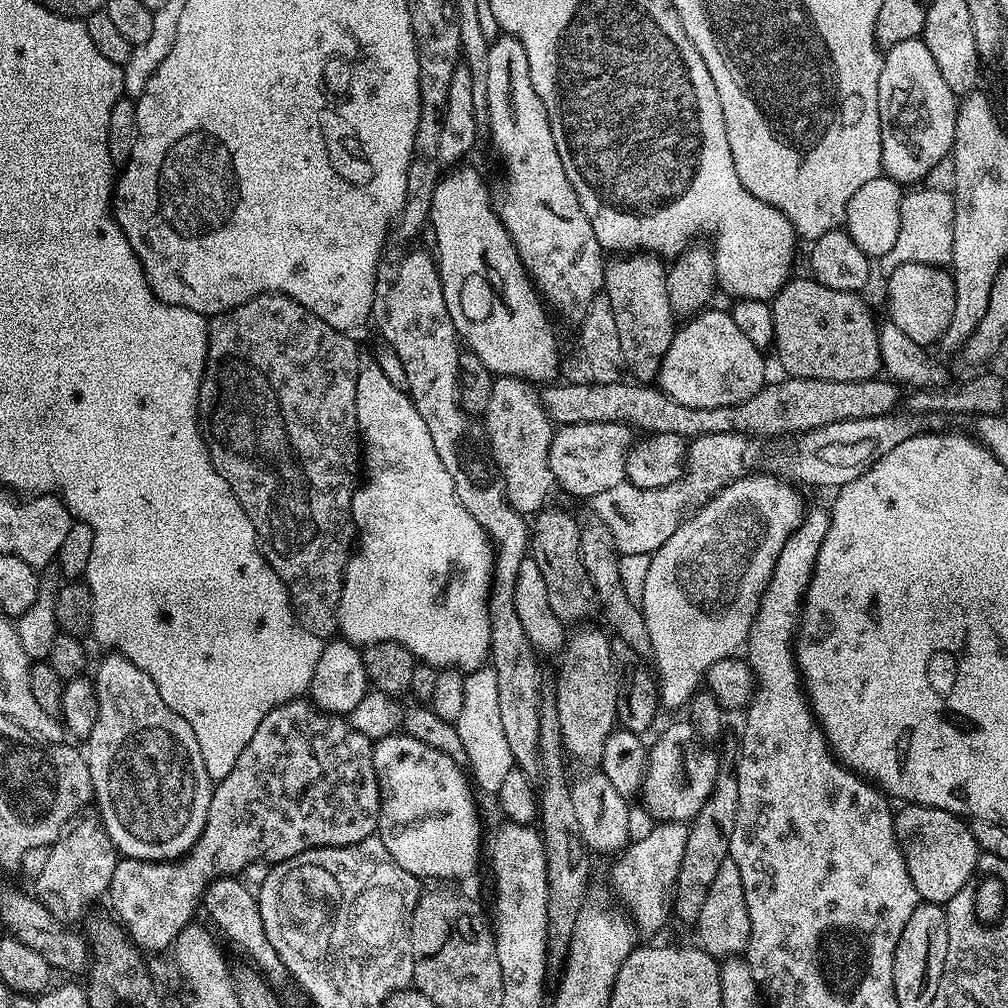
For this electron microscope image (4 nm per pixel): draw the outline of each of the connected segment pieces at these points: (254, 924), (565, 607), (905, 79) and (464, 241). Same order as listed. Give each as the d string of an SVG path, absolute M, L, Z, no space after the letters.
M221 876L211 881L208 887L204 889L202 908L203 911L208 911L209 918L253 960L251 963L273 985L286 980L282 958L278 958L278 952L274 950L274 946L270 946L270 940L266 938L266 930L262 926L260 901L254 895L253 889L245 884L243 879Z
M544 508L531 521L528 554L537 563L542 579L546 582L546 595L550 597L554 614L558 614L558 618L566 626L579 625L584 622L579 620L586 619L598 608L594 582L580 558L579 541L579 535L576 536L569 518L558 510Z
M923 39L898 42L898 46L883 53L884 65L878 78L878 114L881 120L881 162L883 171L891 180L901 186L912 184L915 180L923 181L940 159L952 151L955 138L955 120L958 107L956 93L946 86L934 54L924 45Z
M453 167L449 176L448 173L441 175L434 190L430 217L430 232L436 235L434 259L440 269L446 310L450 310L457 337L467 347L469 344L472 347L469 348L471 355L477 356L485 368L497 377L515 376L529 382L555 381L560 372L560 352L556 349L556 336L552 333L552 324L544 310L545 301L532 283L532 277L524 269L479 170L464 167Z

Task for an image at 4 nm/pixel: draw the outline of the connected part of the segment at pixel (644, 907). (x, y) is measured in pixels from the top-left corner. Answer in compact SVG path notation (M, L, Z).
M656 822L651 826L641 840L633 839L615 857L616 865L612 868L612 884L628 903L630 919L641 937L658 935L668 916L670 920L670 897L676 887L676 875L682 866L688 837L688 824L684 822Z

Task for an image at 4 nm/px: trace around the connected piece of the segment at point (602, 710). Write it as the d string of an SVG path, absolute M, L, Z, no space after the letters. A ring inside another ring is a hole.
M581 627L567 637L560 660L560 673L556 676L554 695L558 706L558 726L562 730L564 749L569 757L585 756L595 761L602 754L606 740L617 727L618 694L620 673L615 656L612 655L612 640L607 631Z

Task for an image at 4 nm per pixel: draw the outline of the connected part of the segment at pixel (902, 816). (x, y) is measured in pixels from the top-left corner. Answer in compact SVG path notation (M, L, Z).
M905 803L895 813L896 841L904 855L910 878L921 901L930 904L947 904L958 890L969 887L972 875L977 875L980 857L971 827L955 812L931 808L925 804Z

